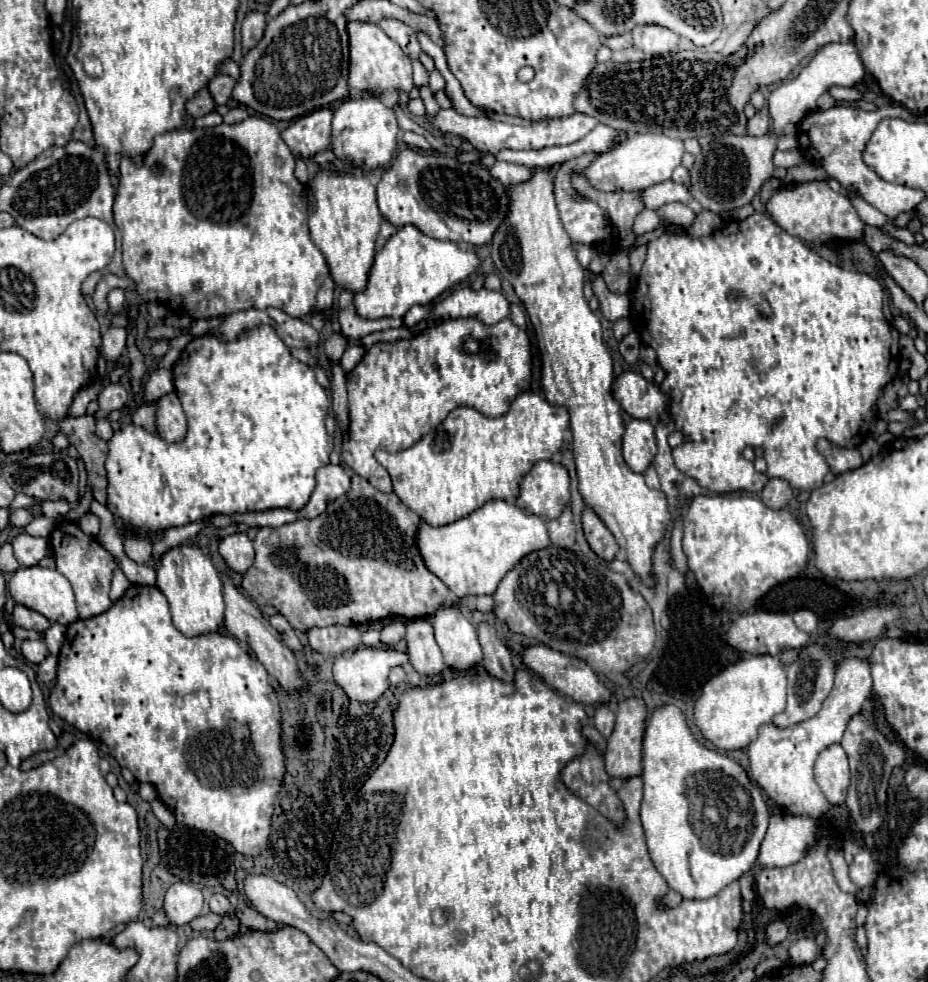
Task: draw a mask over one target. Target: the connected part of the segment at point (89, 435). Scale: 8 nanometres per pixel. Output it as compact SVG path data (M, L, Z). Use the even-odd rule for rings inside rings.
M66 416L60 422L62 434L68 436L68 440L78 448L82 454L82 460L86 464L88 472L88 484L94 490L94 498L106 506L108 502L108 478L106 478L106 456L108 456L108 444L94 434L96 430L96 420L94 416L80 416L80 418L70 418Z

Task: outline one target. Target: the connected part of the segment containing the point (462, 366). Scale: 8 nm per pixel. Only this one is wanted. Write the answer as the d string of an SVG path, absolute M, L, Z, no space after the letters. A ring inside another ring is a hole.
M456 318L456 320L438 320L436 326L426 328L424 332L396 342L378 342L366 350L364 358L348 374L348 406L350 406L350 442L342 446L344 464L358 476L366 478L370 484L376 484L380 492L392 492L392 482L388 472L374 470L374 450L382 448L388 452L400 452L416 444L424 434L436 428L448 412L458 406L476 408L484 416L502 416L508 412L510 402L518 392L530 386L530 342L522 328L512 320L504 318L492 326L476 318ZM466 338L474 338L480 348L478 352L466 352L462 346Z

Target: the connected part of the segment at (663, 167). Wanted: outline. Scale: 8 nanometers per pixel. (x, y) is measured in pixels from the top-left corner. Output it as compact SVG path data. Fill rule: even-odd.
M634 134L614 150L600 154L584 174L588 182L602 192L644 190L648 186L670 180L672 170L680 166L684 152L684 140L680 138L672 138L666 134Z

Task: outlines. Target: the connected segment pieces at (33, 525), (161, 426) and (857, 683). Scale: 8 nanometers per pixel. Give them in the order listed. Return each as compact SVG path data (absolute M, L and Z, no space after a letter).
M44 515L35 516L25 527L25 531L31 536L48 537L56 528L55 520Z
M174 390L156 400L156 430L168 442L178 442L186 436L186 416Z
M846 656L836 670L836 680L830 696L824 700L820 712L800 724L780 728L772 722L762 724L758 728L756 740L750 742L750 770L752 778L764 792L778 802L778 806L792 816L810 816L820 818L828 808L830 802L818 788L812 776L812 766L816 756L830 744L840 742L846 730L846 722L862 710L864 702L872 694L872 676L870 676L870 662L860 656Z

